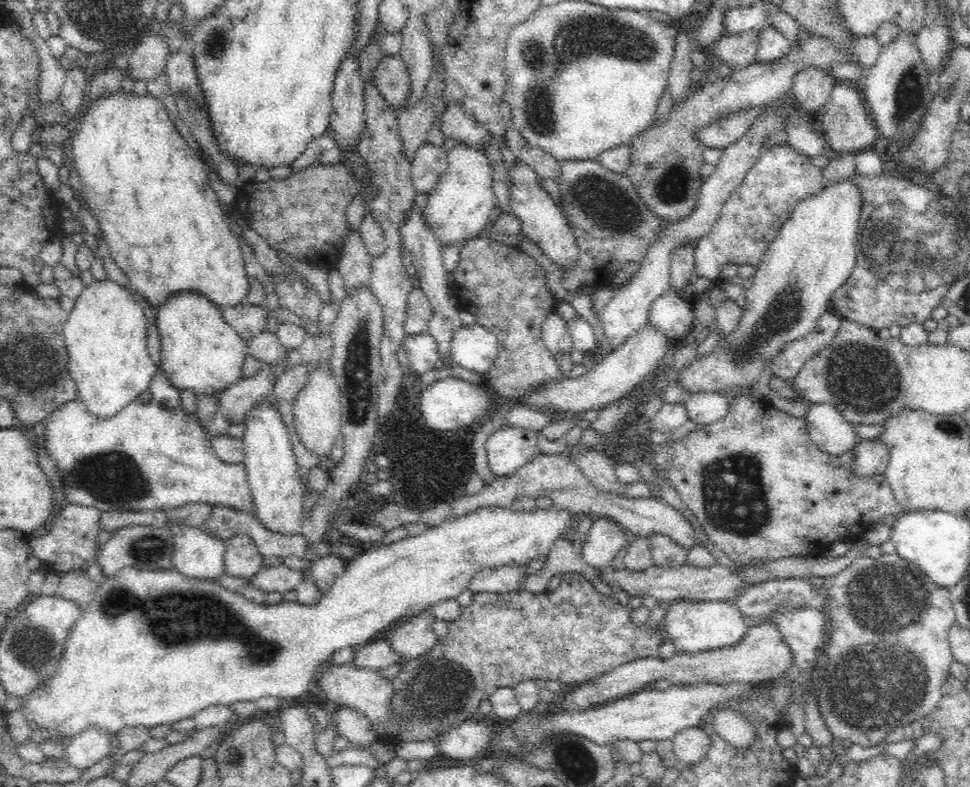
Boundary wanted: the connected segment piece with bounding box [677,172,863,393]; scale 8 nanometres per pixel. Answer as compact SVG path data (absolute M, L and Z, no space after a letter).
M852 172L852 174L848 174L846 176L846 180L838 180L838 182L834 182L830 186L825 187L820 192L809 196L802 200L800 204L797 204L797 207L792 211L790 218L786 220L785 224L781 226L781 230L778 233L777 239L768 247L768 250L765 252L762 257L762 262L758 265L758 272L756 276L753 277L754 283L752 287L746 291L746 301L747 308L746 311L743 312L742 320L740 321L740 328L734 332L734 336L726 342L726 344L722 344L722 346L717 346L714 352L698 359L698 357L693 360L691 365L688 368L685 368L677 382L681 384L684 388L688 389L692 392L702 392L708 390L716 390L719 393L724 393L726 390L740 390L740 388L748 388L750 384L754 384L760 376L760 371L762 370L762 366L771 360L778 354L778 352L782 351L782 348L785 348L785 345L788 345L790 342L794 340L803 339L806 337L806 334L809 334L814 330L816 322L820 320L820 318L826 313L833 310L832 302L834 300L834 296L836 296L836 292L840 290L840 288L844 287L844 284L848 284L850 282L850 276L852 276L852 272L856 270L856 264L858 264L857 258L857 242L860 238L861 232L861 210L863 209L863 190L859 188L859 184L857 184L857 180L855 180L856 172Z

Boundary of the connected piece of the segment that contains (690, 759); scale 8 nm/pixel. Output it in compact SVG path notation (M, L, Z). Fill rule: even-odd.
M701 728L682 731L671 742L676 759L681 761L685 767L702 762L712 748L709 734Z

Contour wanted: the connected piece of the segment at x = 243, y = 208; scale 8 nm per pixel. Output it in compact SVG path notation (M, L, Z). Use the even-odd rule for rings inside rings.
M344 162L322 165L312 163L297 173L281 181L247 182L238 188L234 206L239 216L243 217L250 228L260 235L266 243L276 251L290 256L292 262L321 266L329 273L340 262L340 255L345 247L345 238L350 234L350 227L346 221L346 208L352 200L362 194L366 183L356 179L355 173Z

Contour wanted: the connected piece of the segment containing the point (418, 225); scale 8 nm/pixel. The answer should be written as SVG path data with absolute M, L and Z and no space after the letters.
M415 206L413 213L401 228L404 240L405 251L410 256L410 260L419 275L420 287L424 292L432 310L432 317L429 321L428 333L434 338L437 345L438 358L444 363L445 369L453 369L457 367L452 355L452 340L456 336L458 330L462 330L459 311L454 306L449 297L452 291L451 285L448 283L446 270L443 266L442 249L438 245L438 239L434 237L434 233L430 231L430 227L426 227L426 221L422 217L422 208Z

